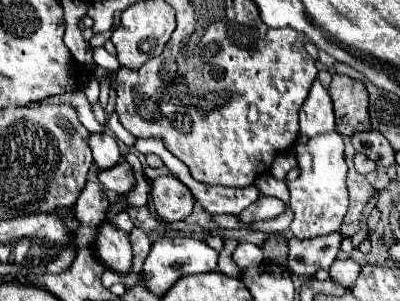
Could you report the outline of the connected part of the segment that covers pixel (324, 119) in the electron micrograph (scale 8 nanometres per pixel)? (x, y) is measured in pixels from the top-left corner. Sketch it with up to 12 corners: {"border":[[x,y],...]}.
{"border":[[319,80],[301,108],[301,136],[335,130],[333,104]]}

